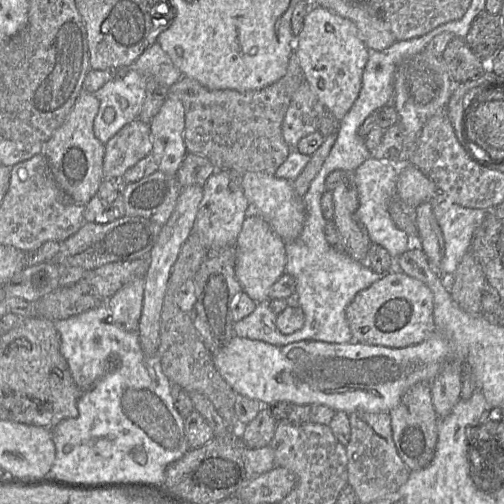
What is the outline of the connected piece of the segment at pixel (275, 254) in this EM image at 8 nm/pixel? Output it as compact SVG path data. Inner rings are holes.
M249 213L236 242L235 274L245 292L260 303L269 298L270 288L283 275L286 267L286 242L258 214Z

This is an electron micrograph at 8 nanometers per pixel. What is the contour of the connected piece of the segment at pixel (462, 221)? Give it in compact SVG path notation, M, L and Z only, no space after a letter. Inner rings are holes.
M443 197L434 201L434 215L441 228L445 253L442 272L452 276L464 255L469 251L475 230L481 225L487 211L462 207Z

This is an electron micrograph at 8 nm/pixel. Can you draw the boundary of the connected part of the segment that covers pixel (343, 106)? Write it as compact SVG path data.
M315 7L304 19L298 36L297 54L305 80L327 111L339 121L359 96L369 49L359 36L354 22L323 7Z

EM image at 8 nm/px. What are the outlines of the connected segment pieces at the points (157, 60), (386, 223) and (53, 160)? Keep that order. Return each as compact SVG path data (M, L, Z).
M157 41L135 60L133 67L145 77L152 77L167 87L183 77Z
M371 155L354 171L355 183L358 190L359 207L357 216L367 229L369 238L374 245L380 245L387 249L393 258L393 267L398 256L409 249L421 249L420 237L408 236L400 230L393 222L388 206L395 197L397 197L397 179L399 169L393 162L384 162Z
M83 89L64 123L44 147L44 155L59 187L76 203L84 206L98 193L103 181L105 146L93 130L99 106L99 99L92 92Z

